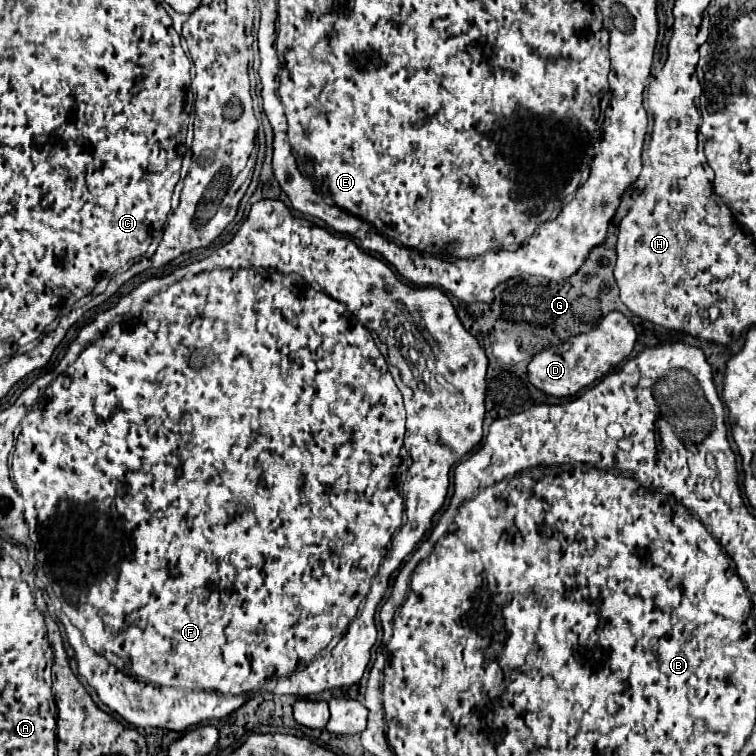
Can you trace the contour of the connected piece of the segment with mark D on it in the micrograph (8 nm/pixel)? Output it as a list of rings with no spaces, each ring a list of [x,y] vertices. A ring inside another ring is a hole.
[[[611,312],[607,318],[603,318],[603,322],[595,330],[591,330],[591,334],[573,336],[561,346],[551,346],[539,352],[527,366],[529,382],[549,396],[557,398],[573,396],[581,388],[605,376],[613,366],[623,362],[631,354],[635,340],[637,334],[629,320],[621,312]]]

